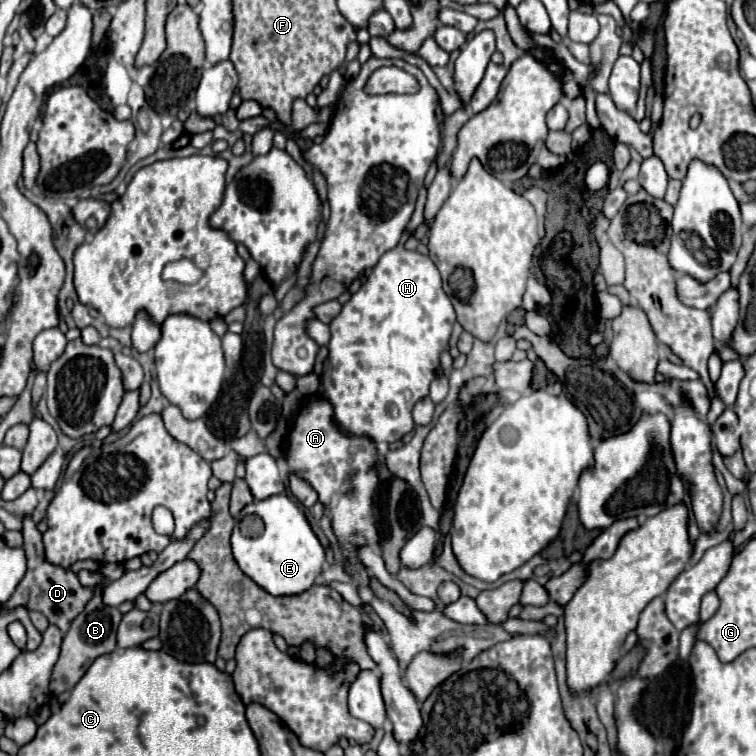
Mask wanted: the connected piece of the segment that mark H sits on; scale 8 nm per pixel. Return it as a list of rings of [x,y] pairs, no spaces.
[[[402,244],[386,252],[366,284],[352,294],[342,312],[330,322],[332,338],[328,342],[322,384],[340,426],[352,436],[370,438],[380,450],[386,450],[390,442],[402,440],[414,428],[412,406],[428,396],[428,386],[436,376],[440,352],[448,348],[454,322],[454,308],[450,308],[450,300],[442,292],[442,278],[434,262],[428,256],[406,250]]]

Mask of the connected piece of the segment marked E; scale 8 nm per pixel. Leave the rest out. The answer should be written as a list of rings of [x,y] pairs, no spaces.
[[[276,494],[248,504],[240,516],[232,532],[232,552],[246,576],[274,596],[298,594],[314,584],[324,564],[324,548],[294,498]]]

